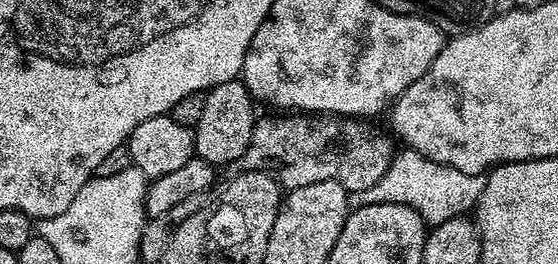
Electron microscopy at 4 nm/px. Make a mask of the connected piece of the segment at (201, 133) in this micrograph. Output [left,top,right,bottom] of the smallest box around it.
[193,78,257,166]

